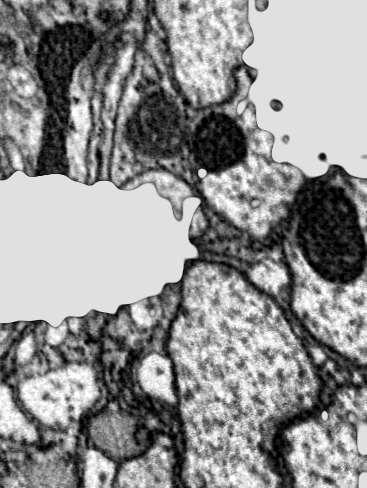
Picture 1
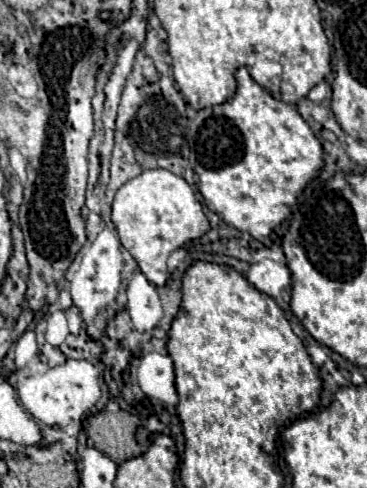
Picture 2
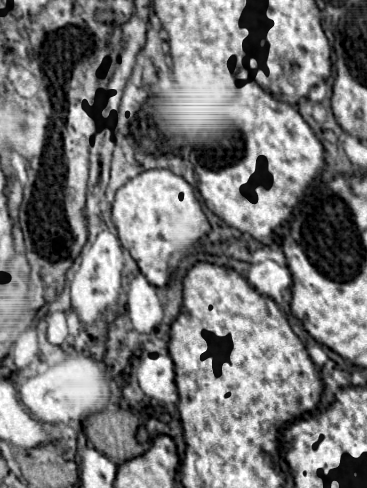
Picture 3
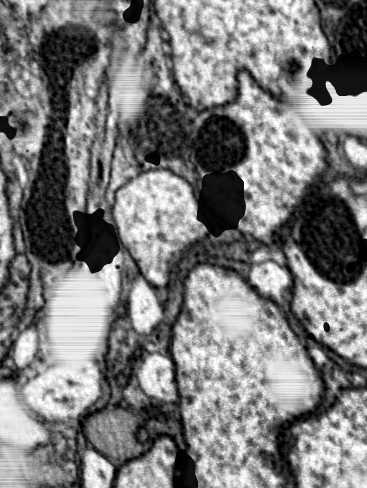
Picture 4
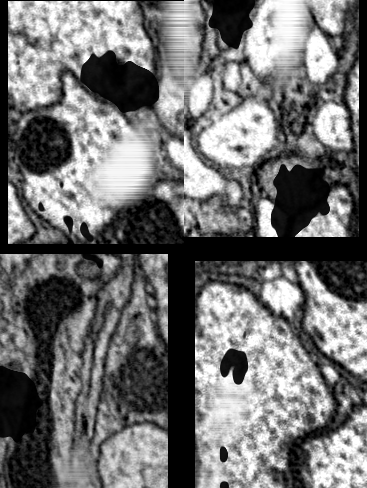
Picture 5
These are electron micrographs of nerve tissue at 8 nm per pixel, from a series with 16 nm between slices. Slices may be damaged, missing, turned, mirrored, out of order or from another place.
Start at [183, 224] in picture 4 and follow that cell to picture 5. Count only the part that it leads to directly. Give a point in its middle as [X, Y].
[141, 468]

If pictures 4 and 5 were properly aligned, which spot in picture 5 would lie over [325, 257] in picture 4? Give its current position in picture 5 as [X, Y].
[336, 274]

